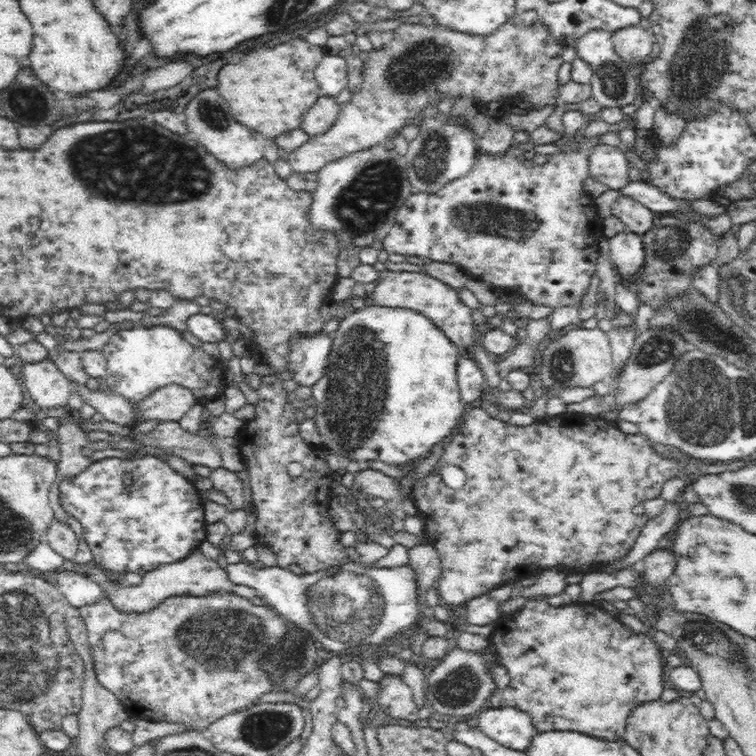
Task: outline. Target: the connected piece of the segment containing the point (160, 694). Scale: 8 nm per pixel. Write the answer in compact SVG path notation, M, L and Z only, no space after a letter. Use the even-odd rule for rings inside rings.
M102 590L98 599L82 605L79 609L88 629L88 639L93 649L92 653L98 680L104 687L115 692L125 704L125 708L138 718L185 723L192 725L192 728L197 728L197 730L202 731L213 720L232 712L232 710L242 709L248 704L252 704L252 702L258 702L258 698L262 694L272 691L266 677L255 667L255 661L260 658L261 654L267 648L278 640L278 636L284 632L284 624L288 623L267 604L254 605L250 600L232 595L210 595L202 597L174 595L163 598L158 604L153 605L152 608L144 609L143 611L130 611L128 609L118 608L112 602L110 594L106 590Z

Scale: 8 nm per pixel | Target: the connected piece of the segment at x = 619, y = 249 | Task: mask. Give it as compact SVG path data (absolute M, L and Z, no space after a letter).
M623 230L610 238L609 247L614 264L622 276L622 282L627 283L632 280L644 262L641 235Z

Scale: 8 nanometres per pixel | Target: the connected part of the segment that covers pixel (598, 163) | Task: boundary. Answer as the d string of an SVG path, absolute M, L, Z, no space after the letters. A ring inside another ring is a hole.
M598 145L588 158L588 178L604 184L612 190L624 188L629 183L629 162L618 148L611 145Z

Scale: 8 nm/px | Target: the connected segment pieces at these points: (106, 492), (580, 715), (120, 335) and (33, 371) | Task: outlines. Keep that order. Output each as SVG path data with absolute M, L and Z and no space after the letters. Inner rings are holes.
M147 455L132 462L112 457L90 463L80 474L66 477L60 483L59 490L62 507L82 523L94 560L102 569L118 573L133 572L143 576L163 564L172 564L188 557L206 541L204 502L198 490L191 481L157 456ZM126 472L132 474L134 479L131 486L124 486L122 482L122 476Z
M530 600L516 612L498 619L489 643L511 676L509 688L496 690L489 706L514 707L525 712L540 733L577 732L598 740L621 740L627 714L636 705L659 700L664 689L661 685L662 654L656 640L645 633L634 633L594 603L554 607Z
M168 326L142 327L118 331L110 336L102 348L107 360L104 386L132 401L146 400L168 383L188 385L199 401L208 401L224 392L221 363L208 355L202 347L190 344L182 334Z
M49 358L37 363L26 363L17 373L28 399L38 407L64 407L74 390L74 382Z

